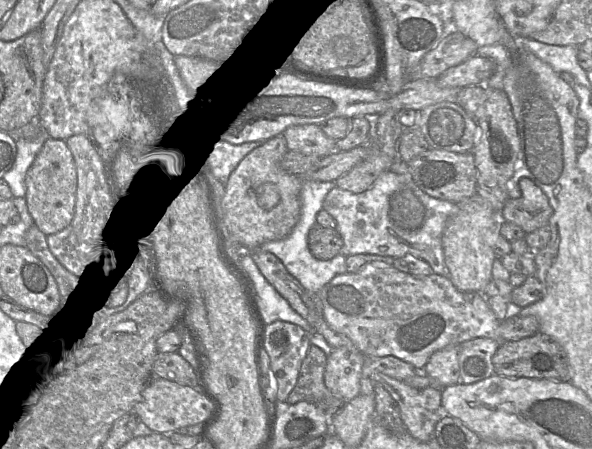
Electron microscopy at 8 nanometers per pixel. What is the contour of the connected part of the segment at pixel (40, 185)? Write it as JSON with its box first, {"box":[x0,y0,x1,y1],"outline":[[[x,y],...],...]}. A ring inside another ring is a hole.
{"box":[25,139,78,234],"outline":[[[46,139],[26,173],[25,184],[28,211],[34,224],[44,234],[57,233],[71,223],[75,213],[78,180],[73,154],[65,140]]]}

